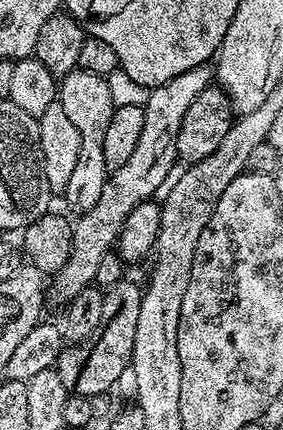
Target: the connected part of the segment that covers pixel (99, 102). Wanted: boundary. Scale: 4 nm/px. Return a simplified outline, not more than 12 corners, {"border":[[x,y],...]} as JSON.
{"border":[[76,67],[59,103],[79,130],[63,199],[91,210],[110,170],[103,138],[114,110],[108,79]]}

